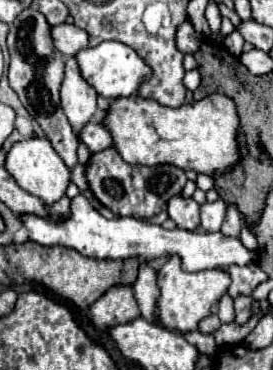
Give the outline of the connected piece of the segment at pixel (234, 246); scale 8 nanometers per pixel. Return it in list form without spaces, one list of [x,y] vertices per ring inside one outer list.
[[[78,194],[70,202],[70,214],[64,218],[50,216],[18,216],[18,220],[28,228],[30,240],[44,246],[68,246],[78,250],[88,258],[142,258],[152,260],[158,256],[178,254],[182,258],[182,268],[186,272],[198,272],[208,268],[228,268],[232,264],[244,266],[256,262],[256,250],[248,250],[240,238],[224,236],[222,232],[188,232],[182,228],[164,230],[162,226],[140,222],[138,218],[104,218],[98,210],[94,210],[88,200]]]

